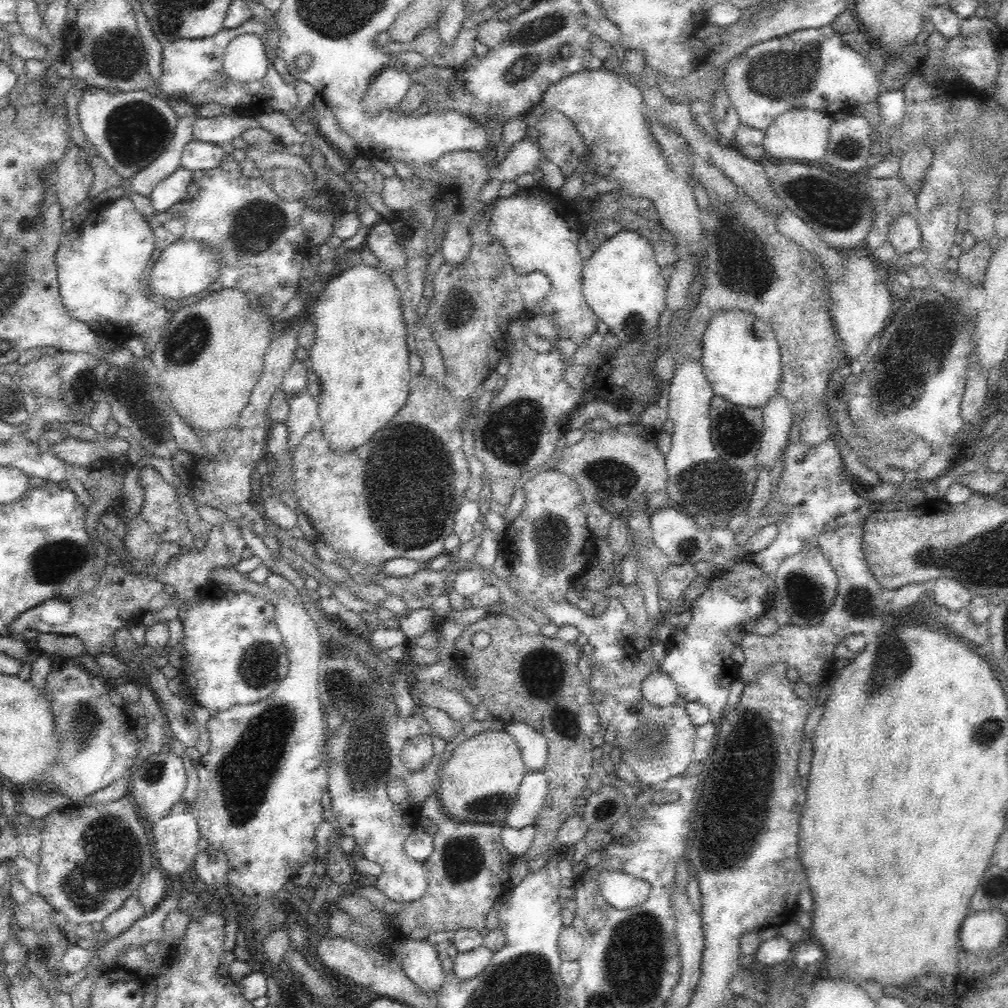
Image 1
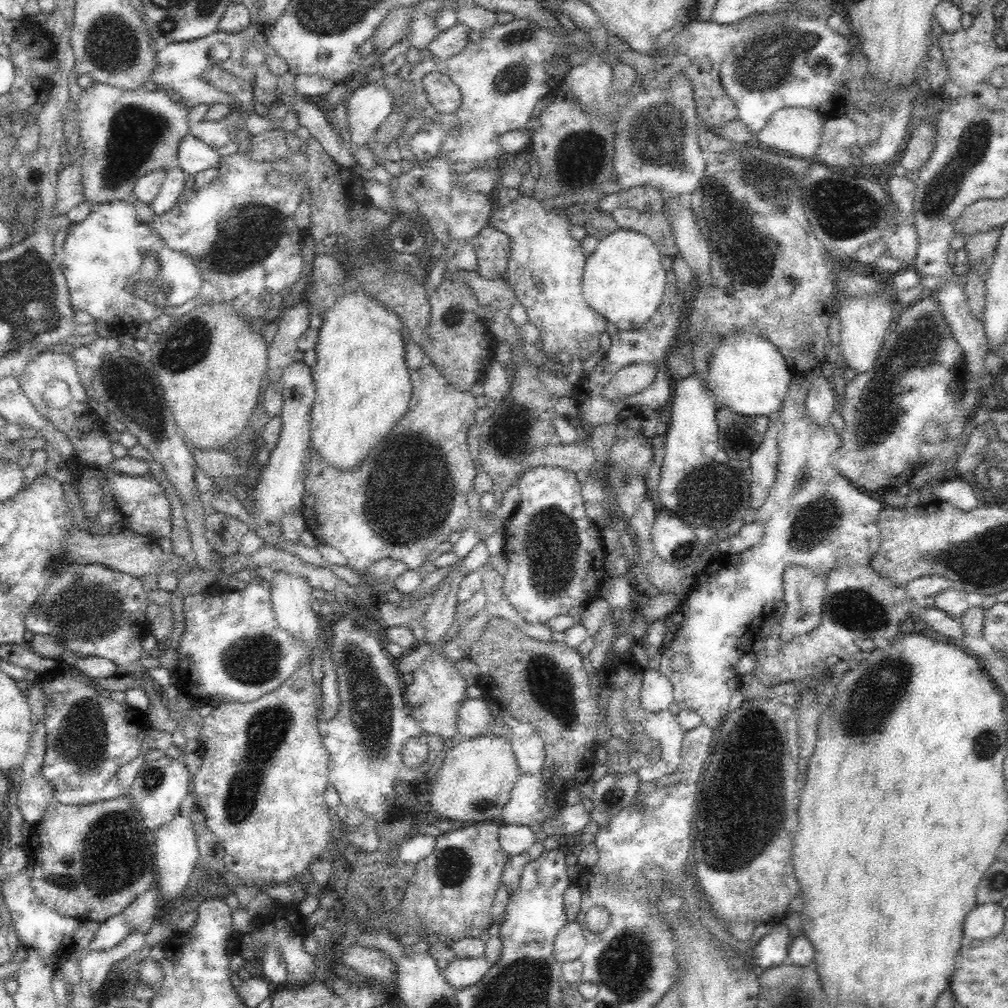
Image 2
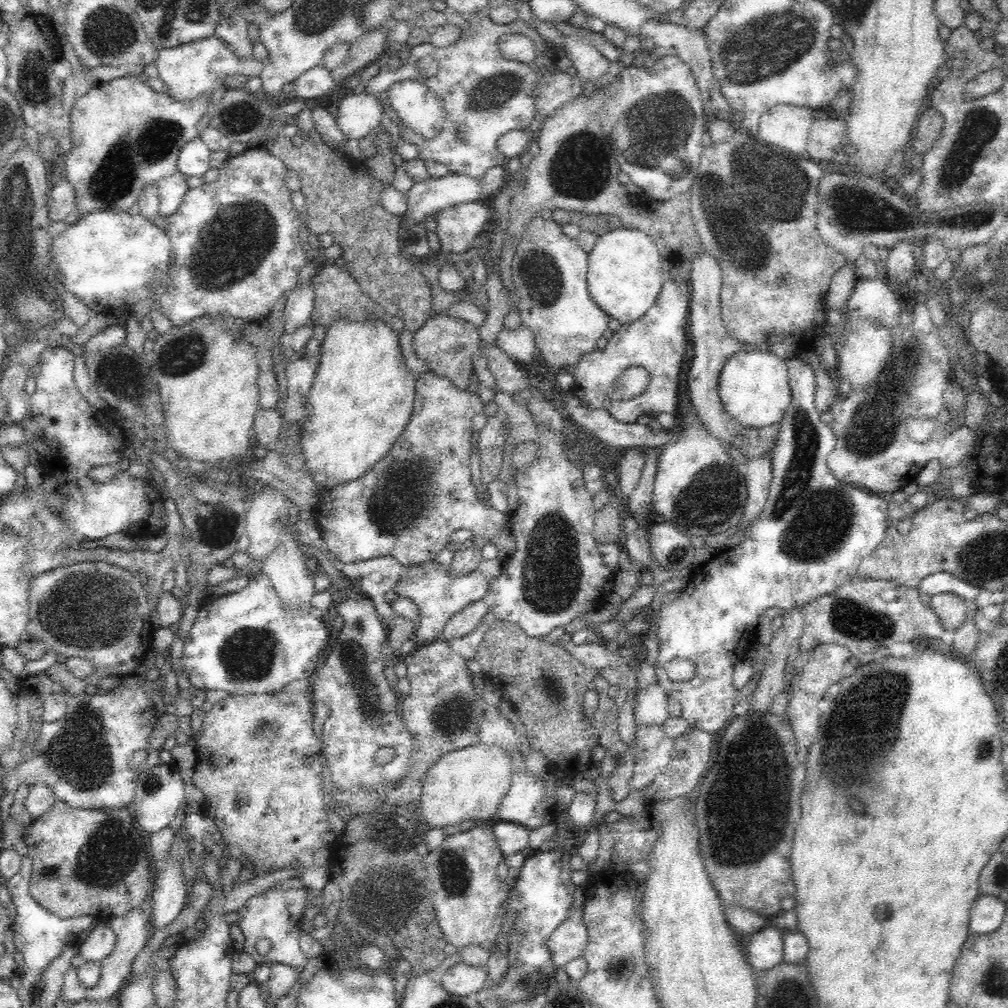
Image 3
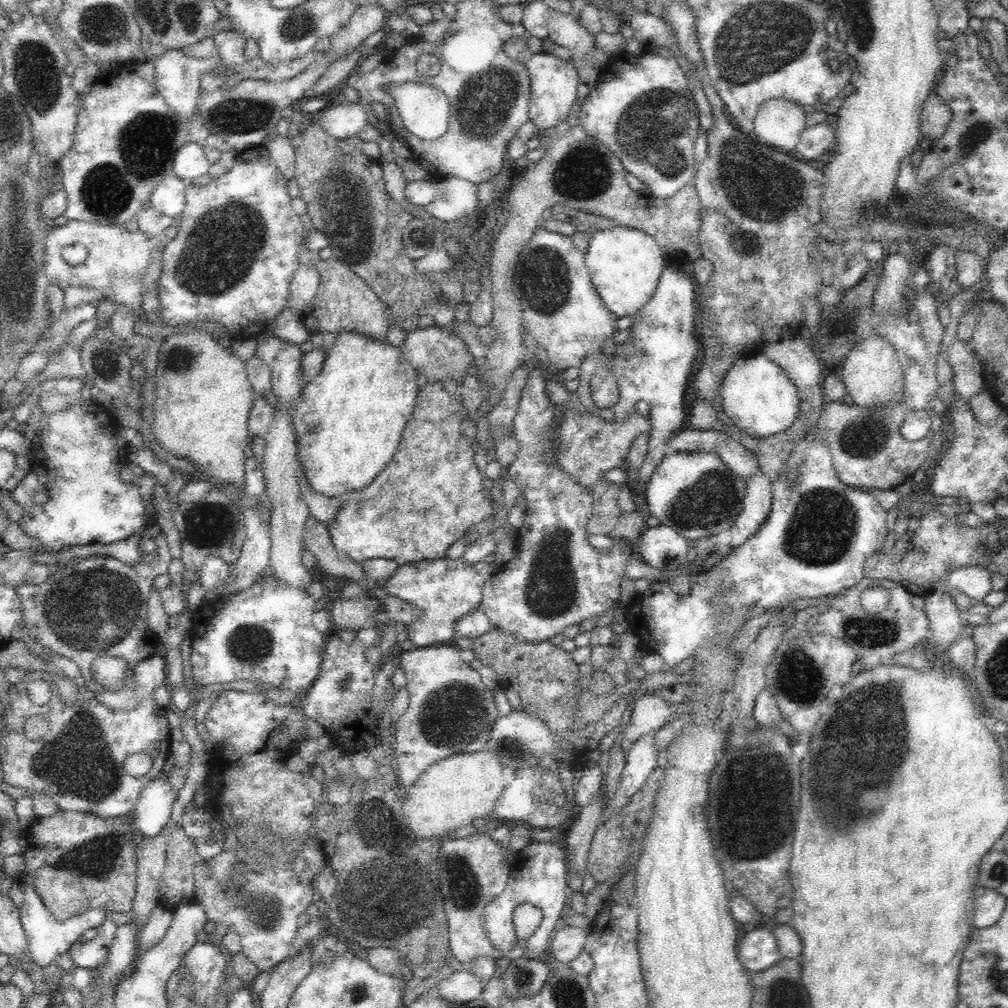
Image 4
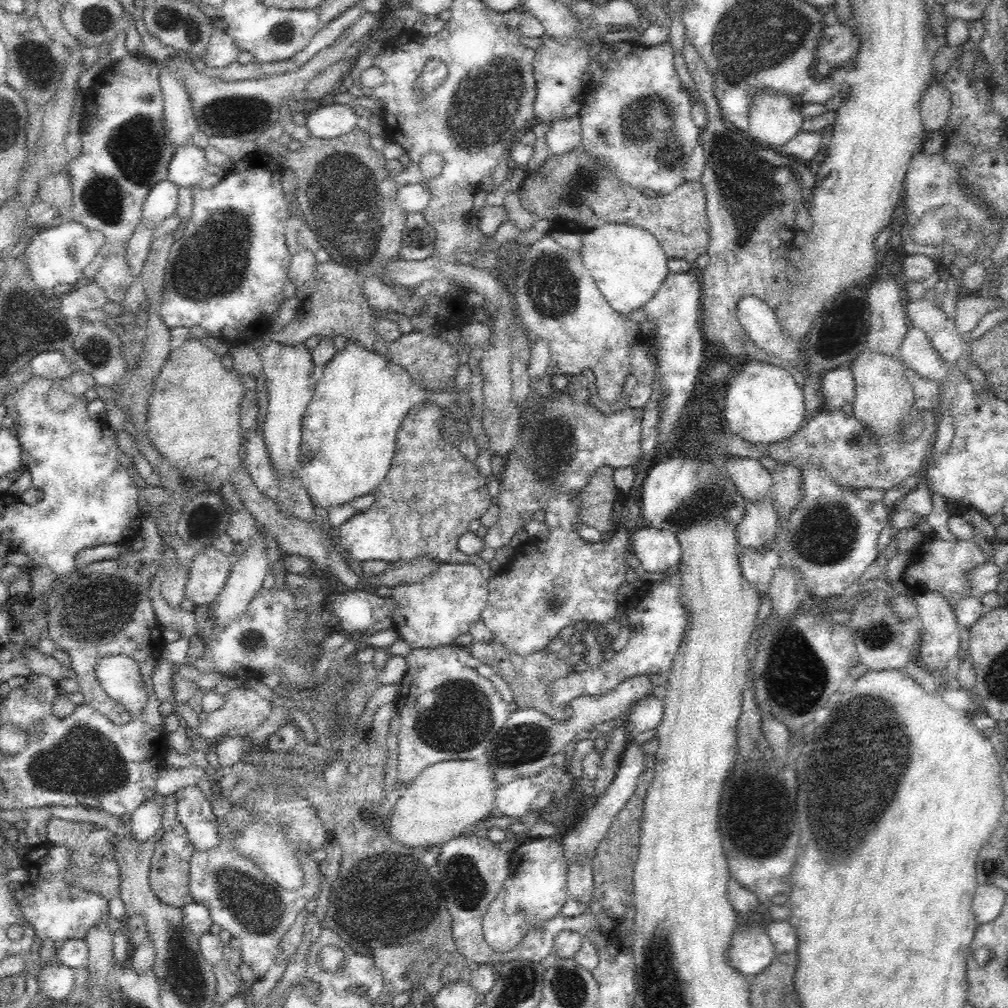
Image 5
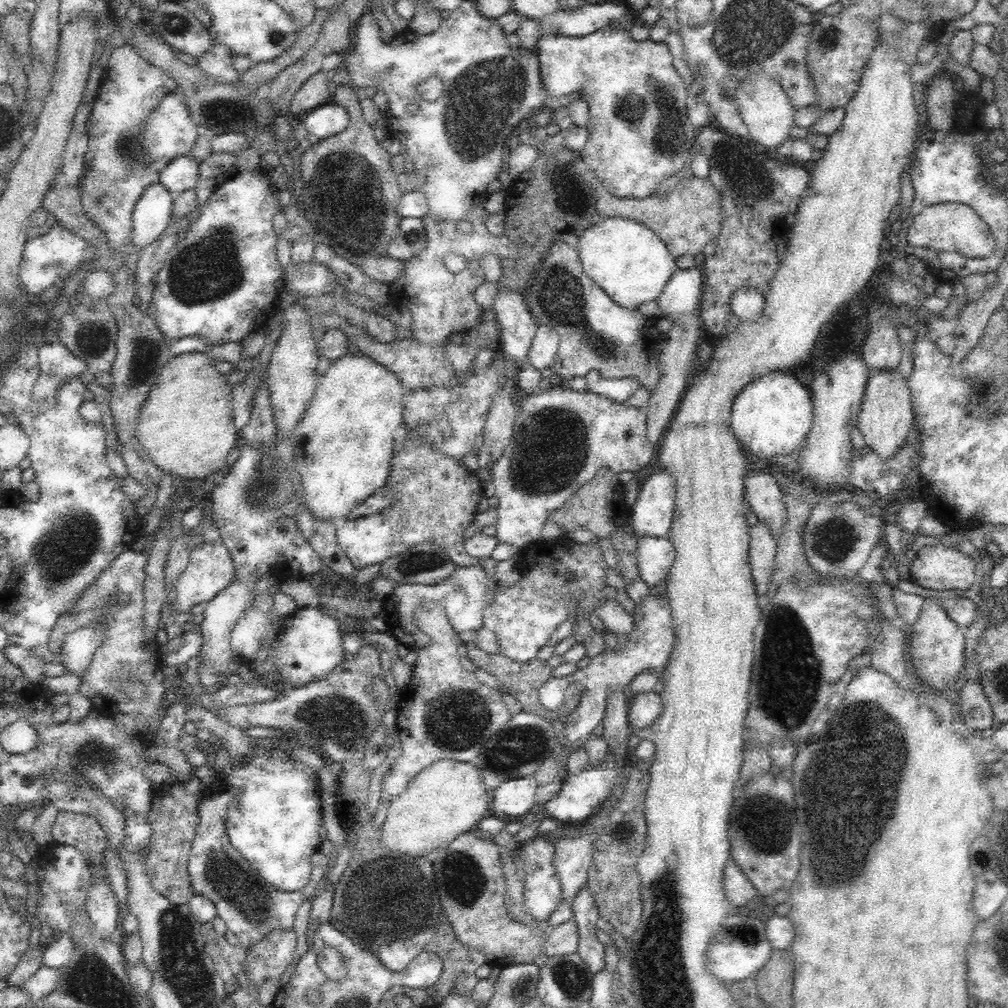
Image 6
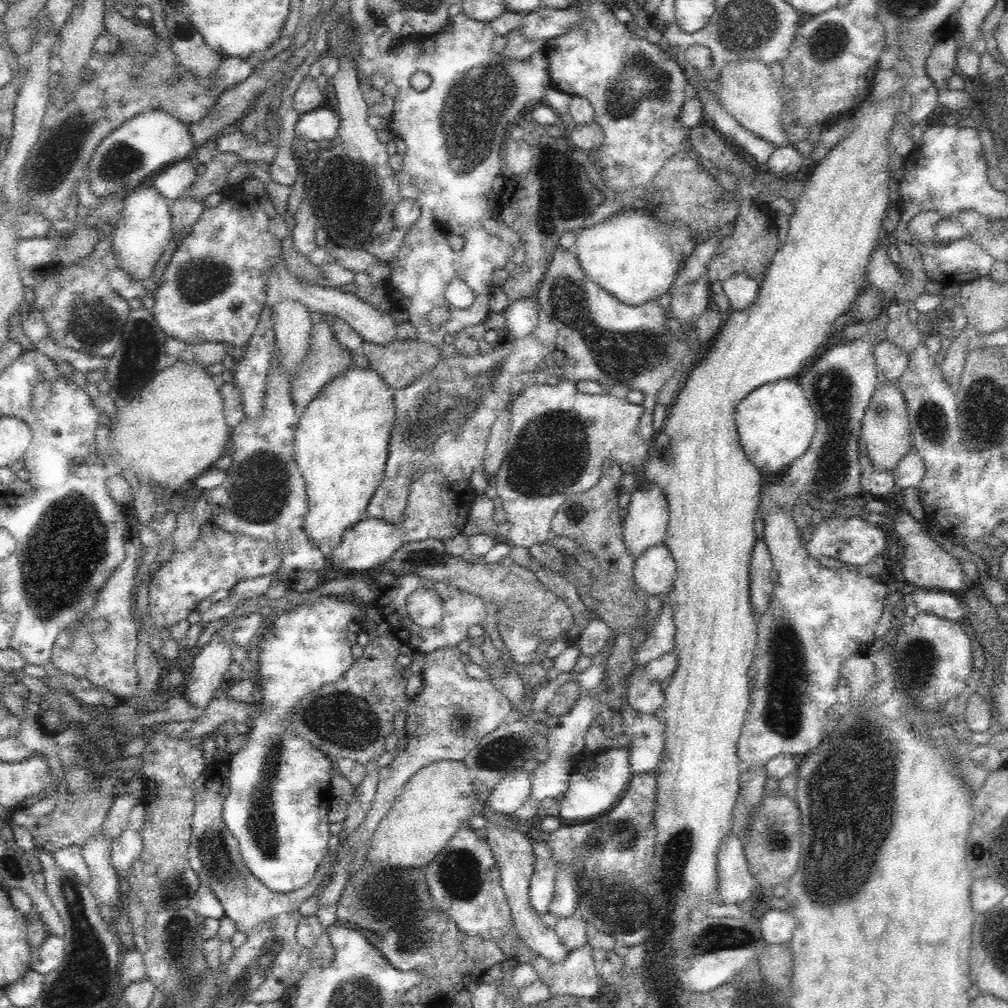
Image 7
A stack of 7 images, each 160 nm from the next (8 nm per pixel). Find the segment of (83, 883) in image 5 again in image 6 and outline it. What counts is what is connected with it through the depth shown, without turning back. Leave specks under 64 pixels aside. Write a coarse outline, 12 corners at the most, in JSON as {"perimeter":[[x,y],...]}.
{"perimeter":[[60,811],[53,844],[78,847],[93,878],[106,876],[107,838],[96,817]]}

